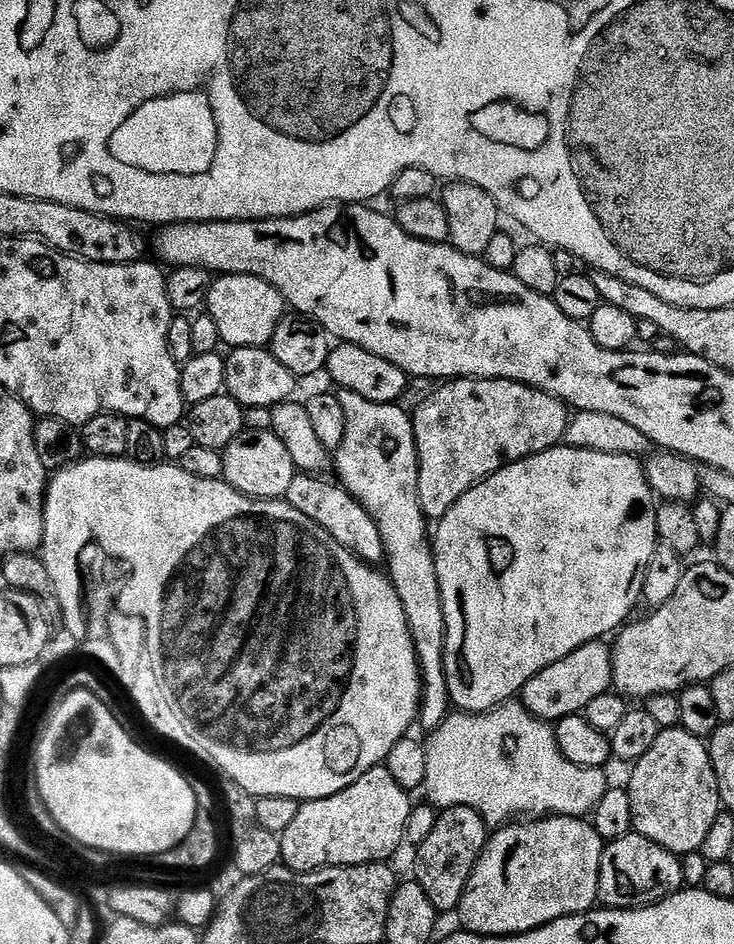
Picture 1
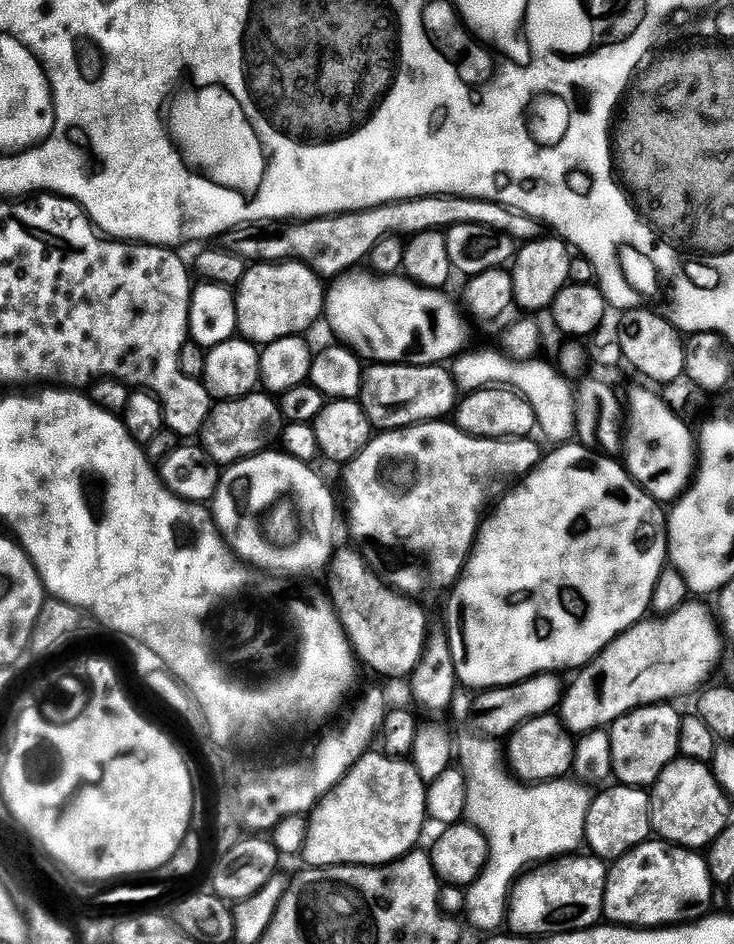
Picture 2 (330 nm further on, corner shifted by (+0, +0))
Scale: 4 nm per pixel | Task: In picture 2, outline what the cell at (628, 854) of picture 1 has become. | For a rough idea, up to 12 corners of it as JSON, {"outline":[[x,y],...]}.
{"outline":[[649,838],[609,867],[605,921],[709,915],[699,851]]}

